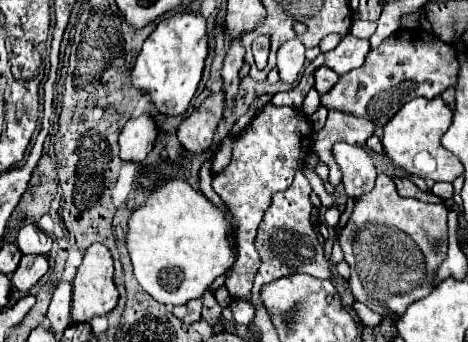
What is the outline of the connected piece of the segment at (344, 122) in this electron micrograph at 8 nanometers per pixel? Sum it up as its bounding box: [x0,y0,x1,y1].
[314,112,374,186]

